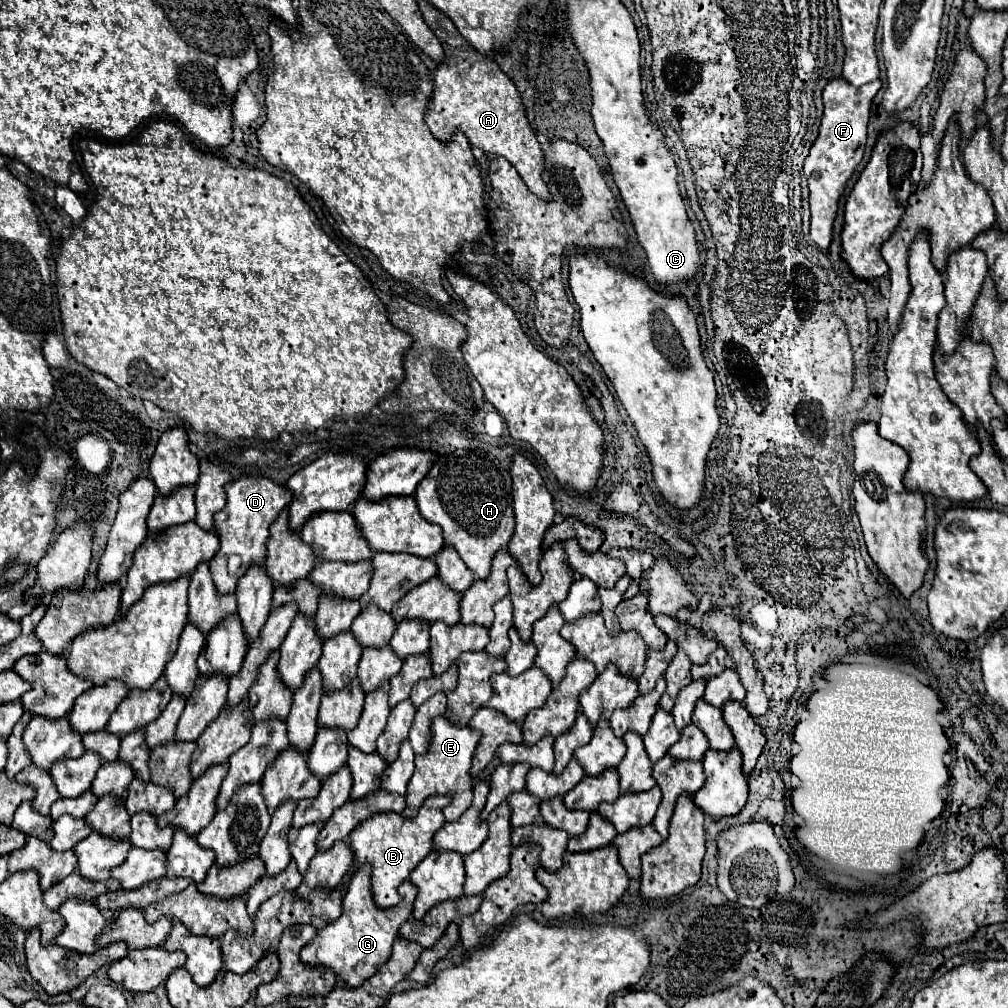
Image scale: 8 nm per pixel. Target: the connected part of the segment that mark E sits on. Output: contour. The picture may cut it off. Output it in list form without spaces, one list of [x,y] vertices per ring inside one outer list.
[[[438,715],[432,719],[430,725],[430,743],[424,755],[416,755],[416,771],[408,783],[408,793],[406,793],[406,809],[404,817],[414,817],[426,797],[432,795],[452,795],[452,803],[444,807],[446,821],[454,821],[466,811],[472,803],[472,777],[470,777],[470,763],[474,749],[480,741],[478,731],[472,731],[470,727],[458,727],[452,721],[448,721],[444,715]]]

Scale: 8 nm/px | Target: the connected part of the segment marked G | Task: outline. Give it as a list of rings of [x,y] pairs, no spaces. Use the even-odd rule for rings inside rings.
[[[360,865],[356,873],[350,879],[348,891],[344,895],[342,915],[334,921],[330,921],[326,927],[318,929],[314,939],[302,949],[300,957],[306,965],[322,965],[326,969],[332,969],[340,981],[344,981],[348,987],[358,987],[358,983],[366,981],[370,975],[374,975],[376,967],[386,963],[392,953],[392,943],[398,937],[400,925],[410,919],[414,899],[416,899],[416,885],[410,881],[404,881],[400,885],[400,903],[388,909],[380,909],[374,903],[372,889],[370,889],[370,865]]]

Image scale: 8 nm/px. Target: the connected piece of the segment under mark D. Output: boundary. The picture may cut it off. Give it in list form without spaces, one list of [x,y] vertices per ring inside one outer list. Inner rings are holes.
[[[242,475],[236,481],[230,481],[226,485],[226,507],[214,515],[214,529],[220,535],[220,549],[218,553],[210,559],[210,571],[216,583],[216,589],[220,593],[232,593],[236,589],[236,581],[248,571],[252,561],[264,563],[266,557],[266,543],[270,535],[270,525],[278,517],[278,513],[292,501],[292,493],[284,487],[274,483],[268,477],[258,477],[258,475]],[[230,555],[240,555],[242,565],[236,575],[228,575],[226,561]]]

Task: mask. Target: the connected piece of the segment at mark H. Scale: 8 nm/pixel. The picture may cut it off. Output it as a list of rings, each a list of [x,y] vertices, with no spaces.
[[[456,449],[452,453],[444,453],[428,475],[416,487],[416,503],[422,517],[430,523],[436,523],[444,529],[444,543],[452,545],[462,561],[470,567],[470,571],[478,579],[486,579],[490,573],[490,563],[496,551],[504,549],[514,533],[514,511],[512,511],[512,479],[510,471],[500,467],[500,461],[484,451],[470,451],[470,449]]]

